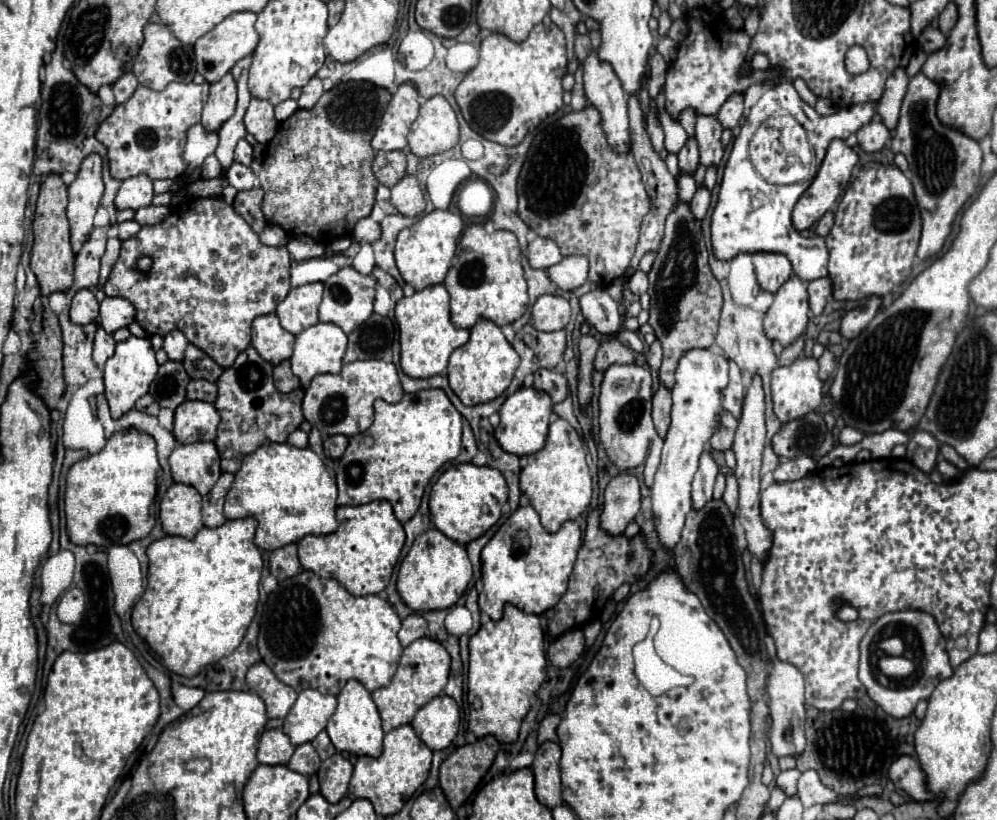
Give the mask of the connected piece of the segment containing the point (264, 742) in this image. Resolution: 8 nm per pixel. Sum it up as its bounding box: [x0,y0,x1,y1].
[257,730,295,764]

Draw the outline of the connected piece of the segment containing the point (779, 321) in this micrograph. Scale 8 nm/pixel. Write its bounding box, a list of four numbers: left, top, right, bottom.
[765,276,809,348]

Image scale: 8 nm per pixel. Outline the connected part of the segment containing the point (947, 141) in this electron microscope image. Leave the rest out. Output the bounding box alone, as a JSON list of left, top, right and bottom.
[891,76,981,260]

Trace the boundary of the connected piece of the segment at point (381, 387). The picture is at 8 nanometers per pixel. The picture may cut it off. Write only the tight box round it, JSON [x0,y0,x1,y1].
[303,359,403,436]

